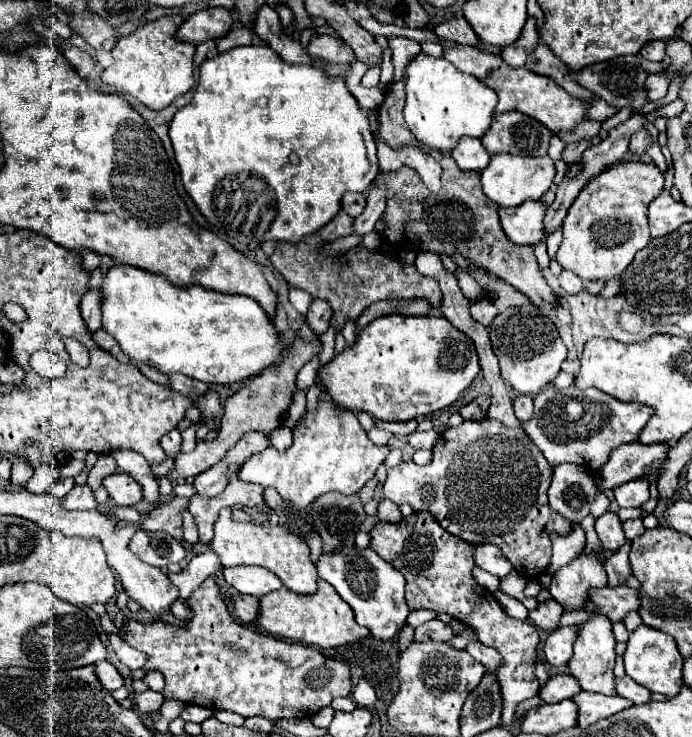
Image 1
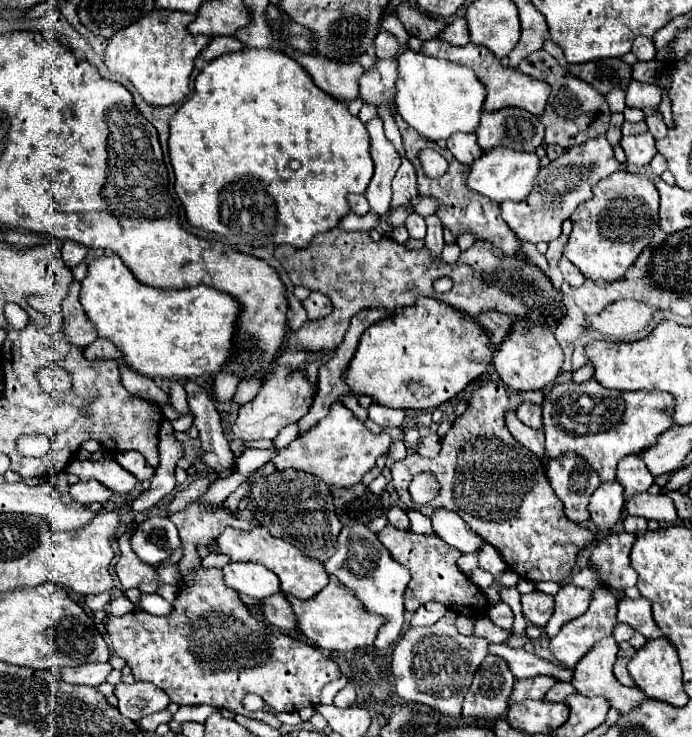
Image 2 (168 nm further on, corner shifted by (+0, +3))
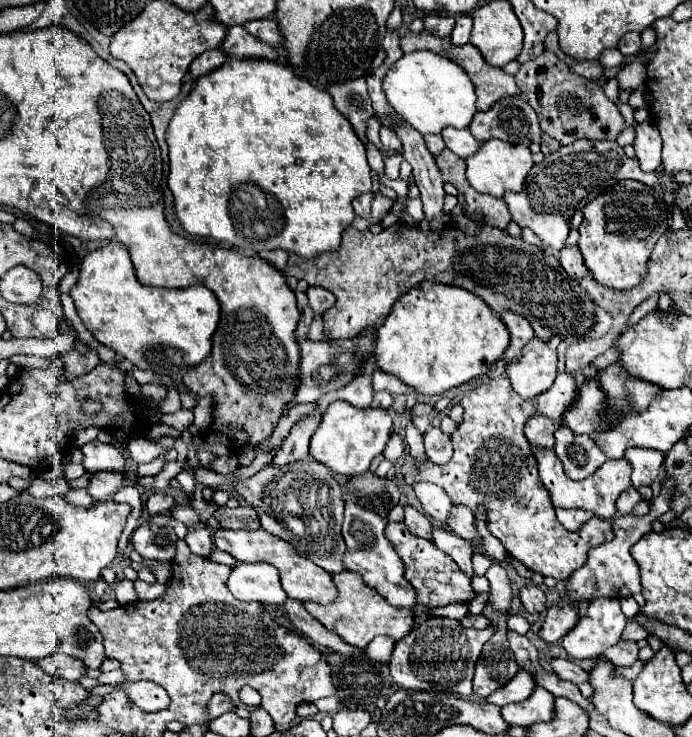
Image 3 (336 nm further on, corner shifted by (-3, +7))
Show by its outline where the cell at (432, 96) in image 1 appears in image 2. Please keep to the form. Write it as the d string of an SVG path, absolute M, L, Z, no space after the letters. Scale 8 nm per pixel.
M409 48L399 54L399 76L395 88L395 104L403 120L433 142L447 140L455 132L475 132L487 98L485 86L475 78L471 68L425 56Z

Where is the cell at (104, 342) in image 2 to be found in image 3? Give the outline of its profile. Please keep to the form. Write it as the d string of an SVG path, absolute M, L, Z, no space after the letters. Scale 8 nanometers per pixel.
M70 350L70 352L62 354L60 358L64 362L64 378L68 378L68 380L88 374L90 370L94 370L94 366L100 364L100 358L94 350L88 350L86 354L78 354L76 350Z

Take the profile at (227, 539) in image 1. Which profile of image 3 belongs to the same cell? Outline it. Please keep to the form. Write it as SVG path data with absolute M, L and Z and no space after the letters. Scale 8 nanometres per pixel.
M262 528L254 530L254 532L252 530L216 530L214 544L218 550L232 554L240 562L268 562L268 564L276 566L282 576L282 588L288 594L288 598L292 598L292 600L316 602L316 604L326 606L326 604L334 602L338 596L332 576L326 574L326 570L322 570L320 566L314 566L314 562L302 558L294 550L294 546L290 546L288 542L284 542L280 538L274 538L272 534L268 534Z

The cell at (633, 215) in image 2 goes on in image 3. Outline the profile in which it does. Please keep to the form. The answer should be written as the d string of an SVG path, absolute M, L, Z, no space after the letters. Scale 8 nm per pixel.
M622 180L584 206L578 248L596 282L614 290L638 286L646 276L646 262L654 244L668 228L668 208L662 194L636 180Z

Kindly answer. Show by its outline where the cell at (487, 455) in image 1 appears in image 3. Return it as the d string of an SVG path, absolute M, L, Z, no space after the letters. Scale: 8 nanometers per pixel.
M560 372L554 386L532 400L518 398L508 378L496 378L478 386L460 400L464 422L452 434L452 460L446 466L426 462L426 466L416 470L408 456L402 468L404 480L410 486L416 482L434 482L446 490L452 502L472 510L484 504L488 510L490 532L502 542L512 558L542 576L568 580L568 576L586 562L590 548L608 542L614 536L612 526L608 520L594 516L576 532L562 528L554 516L550 496L538 478L538 464L524 436L524 424L528 418L541 414L560 427L564 412L578 400L578 388L580 386L570 372Z

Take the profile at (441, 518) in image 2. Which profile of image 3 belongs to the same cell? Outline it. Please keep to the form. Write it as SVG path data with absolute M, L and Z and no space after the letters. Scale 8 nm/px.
M418 482L418 484L414 484L414 494L422 502L422 508L430 518L434 518L438 522L448 520L448 510L450 510L452 502L440 486L436 486L432 482Z

